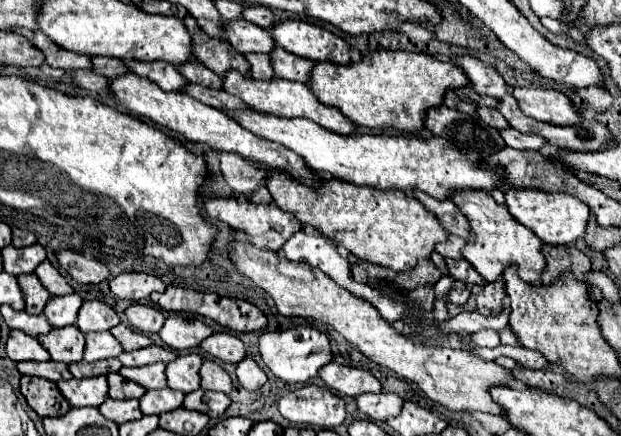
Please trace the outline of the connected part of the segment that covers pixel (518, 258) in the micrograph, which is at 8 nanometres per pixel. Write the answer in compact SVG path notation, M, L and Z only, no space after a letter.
M459 190L459 192L453 192L449 198L465 214L473 232L473 238L467 240L467 244L461 248L461 254L467 262L475 266L475 270L479 270L483 280L487 282L497 280L501 278L503 270L509 264L517 264L521 280L535 284L535 286L541 284L539 276L545 264L543 254L541 254L541 240L531 230L521 226L509 214L505 204L497 204L489 192L479 192L479 190Z

